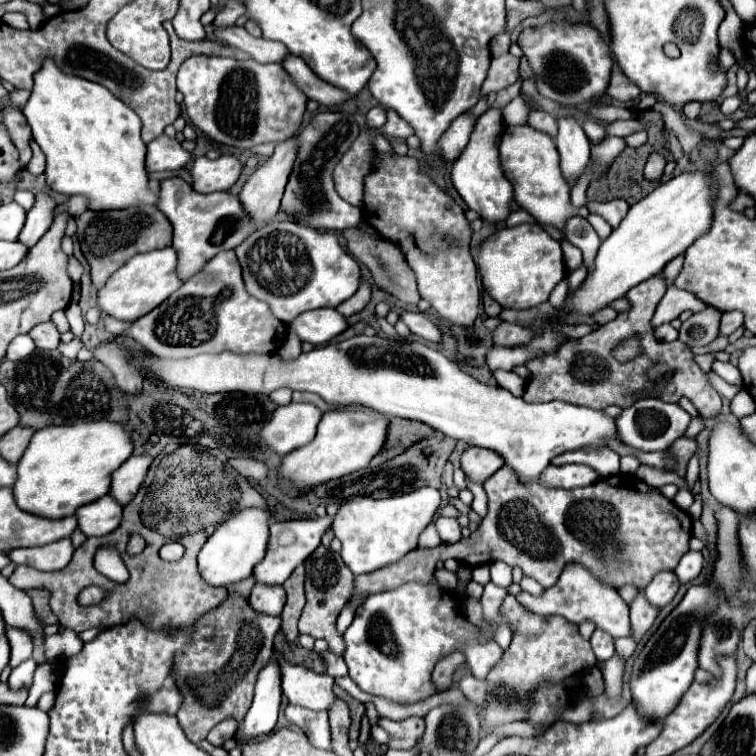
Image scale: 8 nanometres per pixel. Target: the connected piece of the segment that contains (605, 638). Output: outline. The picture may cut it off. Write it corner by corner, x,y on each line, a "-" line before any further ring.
595,629
595,633
591,635
591,645
593,645
593,653
597,655
599,661
607,661
615,653
613,637
609,637
609,633
605,633
601,629

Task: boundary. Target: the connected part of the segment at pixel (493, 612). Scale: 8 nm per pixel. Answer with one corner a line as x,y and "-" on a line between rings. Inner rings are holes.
487,583
487,585
485,585
485,591
483,591
483,595
481,595
485,619
507,623
507,621
499,615
499,607
501,607
505,595
507,595
507,589
503,589
503,587
495,585
495,583

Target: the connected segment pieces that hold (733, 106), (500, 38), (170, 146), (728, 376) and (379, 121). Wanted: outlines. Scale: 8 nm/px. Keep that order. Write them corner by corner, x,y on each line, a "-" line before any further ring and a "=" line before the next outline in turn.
739,93
733,95
733,97
727,97
727,99
721,103
721,113
731,115
731,113
735,113
743,103
745,103
745,99
743,99
=
507,31
499,33
499,35
493,37
493,41
491,41
491,53
493,53
493,55
507,53
507,51
509,51
509,41
511,41
511,35
509,35
=
161,135
161,137
153,139
147,145
145,169
149,173
155,173
155,171
179,171
181,167
185,167
185,163
189,159
191,159
191,153
187,153
177,139
=
715,361
715,363
713,363
713,371
715,371
719,377
723,377
727,383
733,383
733,385
743,385
741,373
739,373
739,369
737,369
733,363
=
373,107
367,113
367,127
381,127
385,123
385,109
383,107

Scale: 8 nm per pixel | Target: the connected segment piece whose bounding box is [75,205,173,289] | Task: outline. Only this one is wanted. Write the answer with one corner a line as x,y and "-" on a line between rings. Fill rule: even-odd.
141,205
129,209
109,209
109,211
85,211
77,221
77,239
81,251
91,265
91,279
97,289
101,289
107,279
125,265
133,255
147,253
153,249
169,247
173,241
173,227
169,219
159,211
157,205

